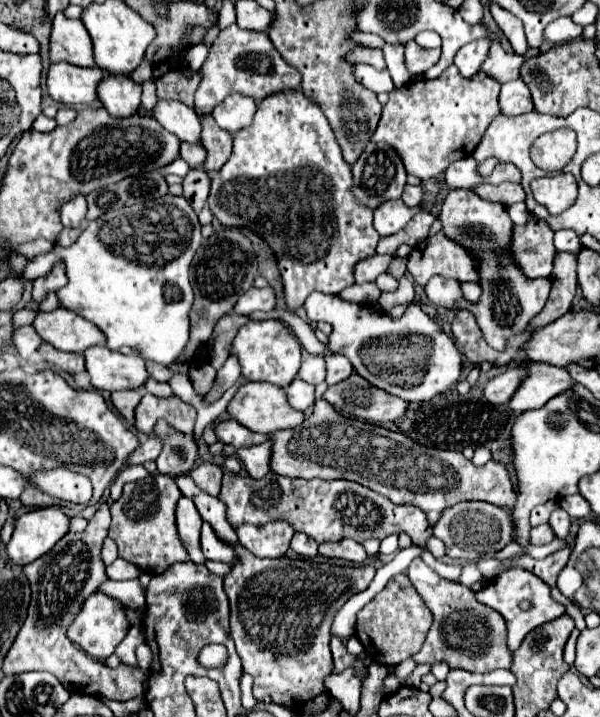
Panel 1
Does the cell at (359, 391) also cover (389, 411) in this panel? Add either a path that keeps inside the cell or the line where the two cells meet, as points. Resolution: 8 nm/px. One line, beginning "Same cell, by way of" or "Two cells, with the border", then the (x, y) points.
Same cell, by way of (375, 400)

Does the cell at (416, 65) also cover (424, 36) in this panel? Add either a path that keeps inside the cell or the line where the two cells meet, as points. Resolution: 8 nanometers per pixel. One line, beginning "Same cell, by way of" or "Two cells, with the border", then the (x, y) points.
Two cells, with the border (414, 40), (415, 43), (417, 43), (417, 45), (420, 45), (423, 49), (431, 50), (442, 48)

